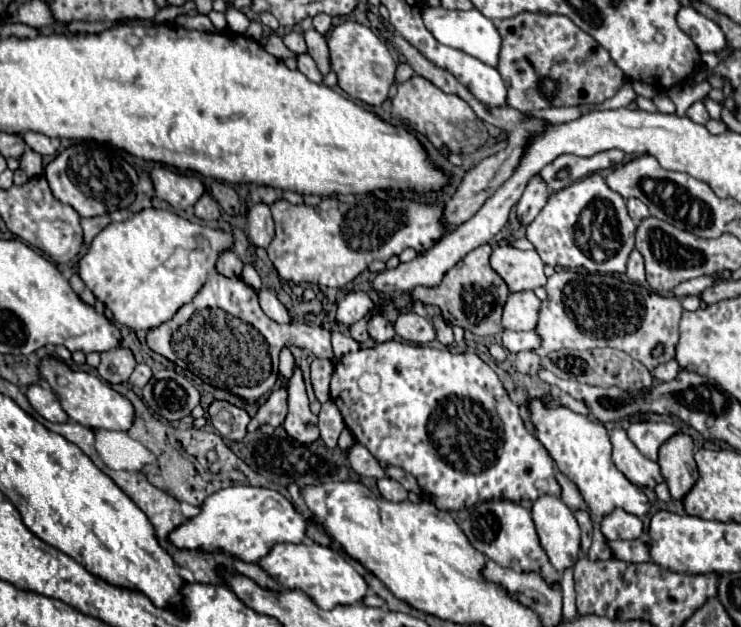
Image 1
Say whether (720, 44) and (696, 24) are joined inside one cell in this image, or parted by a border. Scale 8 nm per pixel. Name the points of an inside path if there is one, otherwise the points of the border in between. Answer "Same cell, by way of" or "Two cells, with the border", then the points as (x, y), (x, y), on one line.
Same cell, by way of (711, 38)

